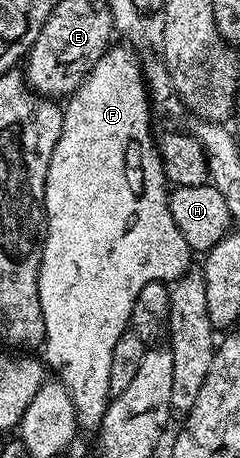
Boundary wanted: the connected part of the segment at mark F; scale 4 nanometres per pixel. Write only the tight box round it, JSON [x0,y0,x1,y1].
[39,48,191,430]

